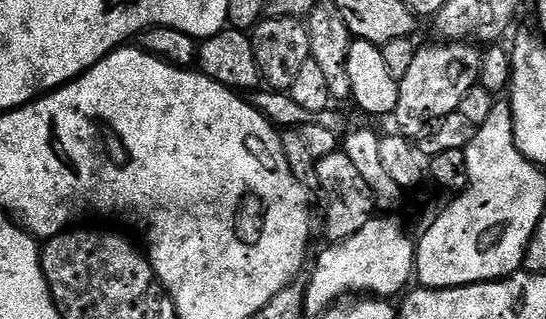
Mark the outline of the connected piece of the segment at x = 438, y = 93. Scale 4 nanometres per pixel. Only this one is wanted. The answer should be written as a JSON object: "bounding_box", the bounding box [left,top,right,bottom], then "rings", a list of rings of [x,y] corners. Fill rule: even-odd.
{"bounding_box":[394,42,481,138],"rings":[[[439,42],[417,51],[414,63],[400,81],[398,106],[394,121],[399,135],[415,138],[420,135],[427,121],[437,120],[451,112],[460,111],[462,97],[480,79],[481,49],[472,42]]]}

